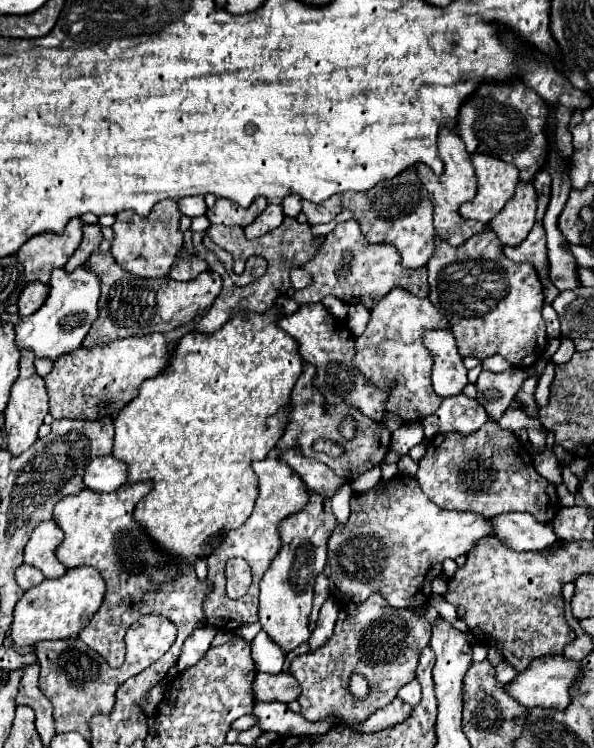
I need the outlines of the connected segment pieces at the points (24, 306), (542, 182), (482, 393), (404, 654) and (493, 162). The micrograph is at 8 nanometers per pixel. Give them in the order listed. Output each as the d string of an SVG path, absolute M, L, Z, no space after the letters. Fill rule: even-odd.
M27 284L17 300L19 306L19 316L25 318L29 314L33 314L35 310L39 310L39 304L43 304L43 298L47 296L47 286L45 284Z
M541 170L535 178L533 178L533 186L537 190L539 196L539 206L536 211L537 224L543 224L543 214L547 210L549 204L549 192L551 192L551 176L547 174L547 170Z
M541 358L537 364L529 368L509 368L501 374L481 372L477 380L477 400L491 414L491 418L499 420L509 408L513 396L521 390L523 382L535 374L537 378L543 374L547 360Z
M371 594L361 604L347 604L341 608L333 636L313 654L301 654L291 662L289 672L297 678L301 694L301 716L309 722L321 722L333 718L345 726L363 724L375 710L387 706L401 686L415 678L417 658L423 646L429 644L431 626L425 620L415 618L405 608L391 608L379 594ZM349 674L367 674L371 682L371 694L363 702L355 702L347 694Z
M473 154L471 160L477 174L477 196L471 202L465 202L459 208L459 214L461 218L489 224L513 196L519 172L515 166L487 154Z

